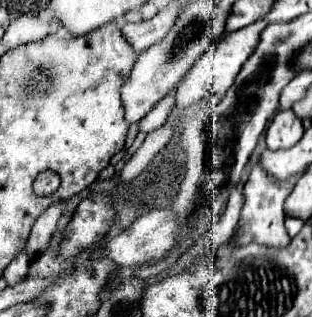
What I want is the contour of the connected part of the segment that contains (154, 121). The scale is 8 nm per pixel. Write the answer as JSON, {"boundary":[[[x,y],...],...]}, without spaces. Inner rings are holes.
{"boundary":[[[175,89],[171,95],[163,97],[163,101],[159,101],[159,105],[155,105],[151,109],[151,113],[147,113],[147,117],[143,117],[143,121],[139,121],[139,131],[151,133],[151,131],[159,129],[167,121],[167,115],[173,109],[173,105],[175,105]]]}

